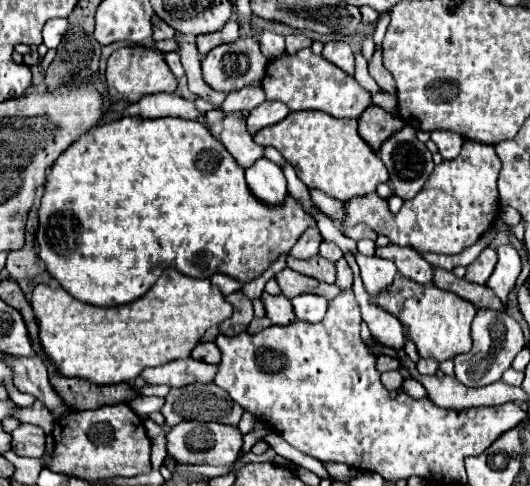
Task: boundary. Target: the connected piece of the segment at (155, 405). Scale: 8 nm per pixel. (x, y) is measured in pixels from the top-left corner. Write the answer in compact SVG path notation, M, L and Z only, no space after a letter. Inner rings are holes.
M138 396L128 406L132 406L132 410L136 410L136 414L146 418L152 412L160 412L162 410L164 398L160 398L160 396Z

